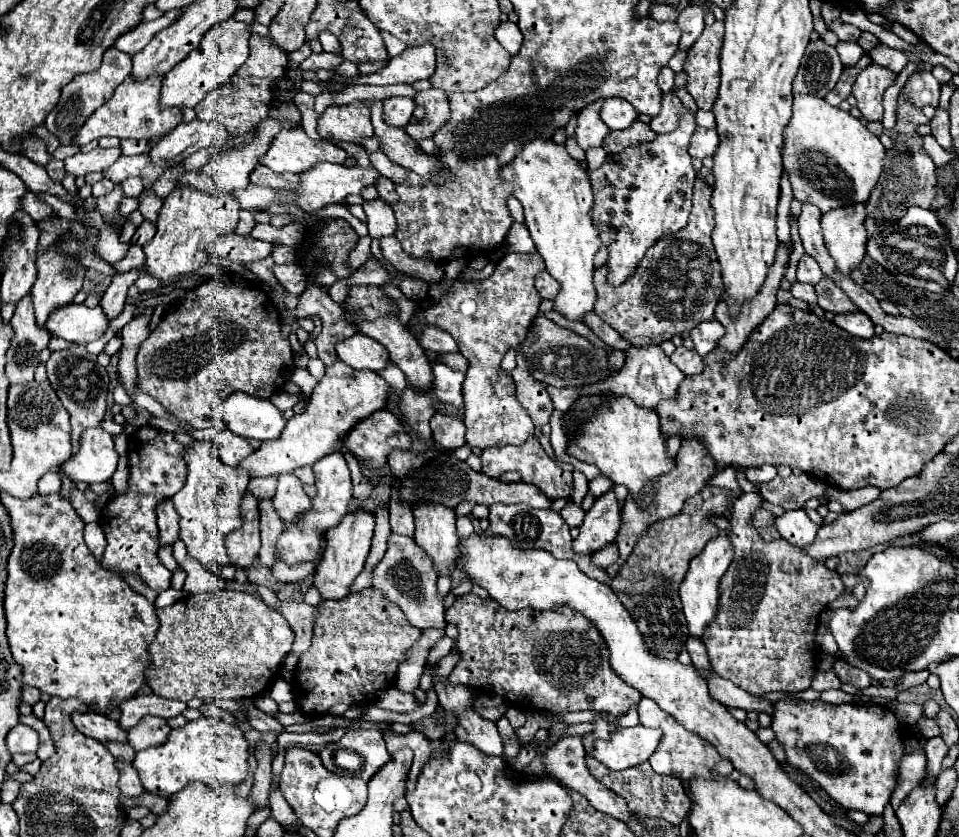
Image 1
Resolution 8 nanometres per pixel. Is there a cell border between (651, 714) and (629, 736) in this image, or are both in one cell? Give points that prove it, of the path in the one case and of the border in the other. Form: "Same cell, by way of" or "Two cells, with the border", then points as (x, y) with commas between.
Two cells, with the border (640, 724), (651, 729), (661, 729), (663, 731), (662, 740), (658, 747), (656, 747), (655, 753), (652, 753), (652, 756), (648, 759), (648, 762)

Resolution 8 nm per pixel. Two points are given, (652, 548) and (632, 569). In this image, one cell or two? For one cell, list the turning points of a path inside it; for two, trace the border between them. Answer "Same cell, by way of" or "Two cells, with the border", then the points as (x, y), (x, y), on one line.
Same cell, by way of (648, 563)

